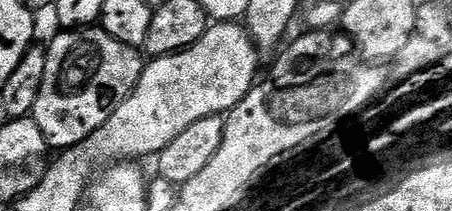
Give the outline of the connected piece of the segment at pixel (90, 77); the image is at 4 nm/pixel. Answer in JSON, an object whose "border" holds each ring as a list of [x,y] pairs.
{"border":[[[101,27],[62,30],[59,33],[46,48],[44,82],[40,82],[40,94],[36,98],[32,113],[32,118],[36,126],[40,126],[47,145],[54,150],[76,146],[84,142],[88,134],[100,130],[100,126],[104,126],[104,122],[112,118],[120,102],[130,97],[130,91],[136,86],[144,67],[144,56],[139,49],[124,46],[124,42],[116,42],[116,38],[102,31]]]}

